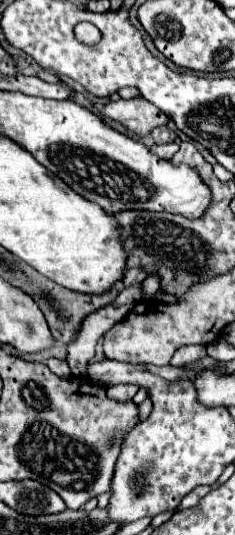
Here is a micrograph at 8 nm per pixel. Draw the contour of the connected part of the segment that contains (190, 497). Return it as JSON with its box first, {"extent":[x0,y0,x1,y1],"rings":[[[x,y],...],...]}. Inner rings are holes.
{"extent":[179,486,209,510],"rings":[[[201,486],[201,488],[195,488],[193,492],[189,492],[185,498],[183,498],[183,502],[179,504],[179,510],[185,510],[185,508],[191,508],[191,506],[195,506],[205,494],[209,492],[209,488],[207,486]]]}

